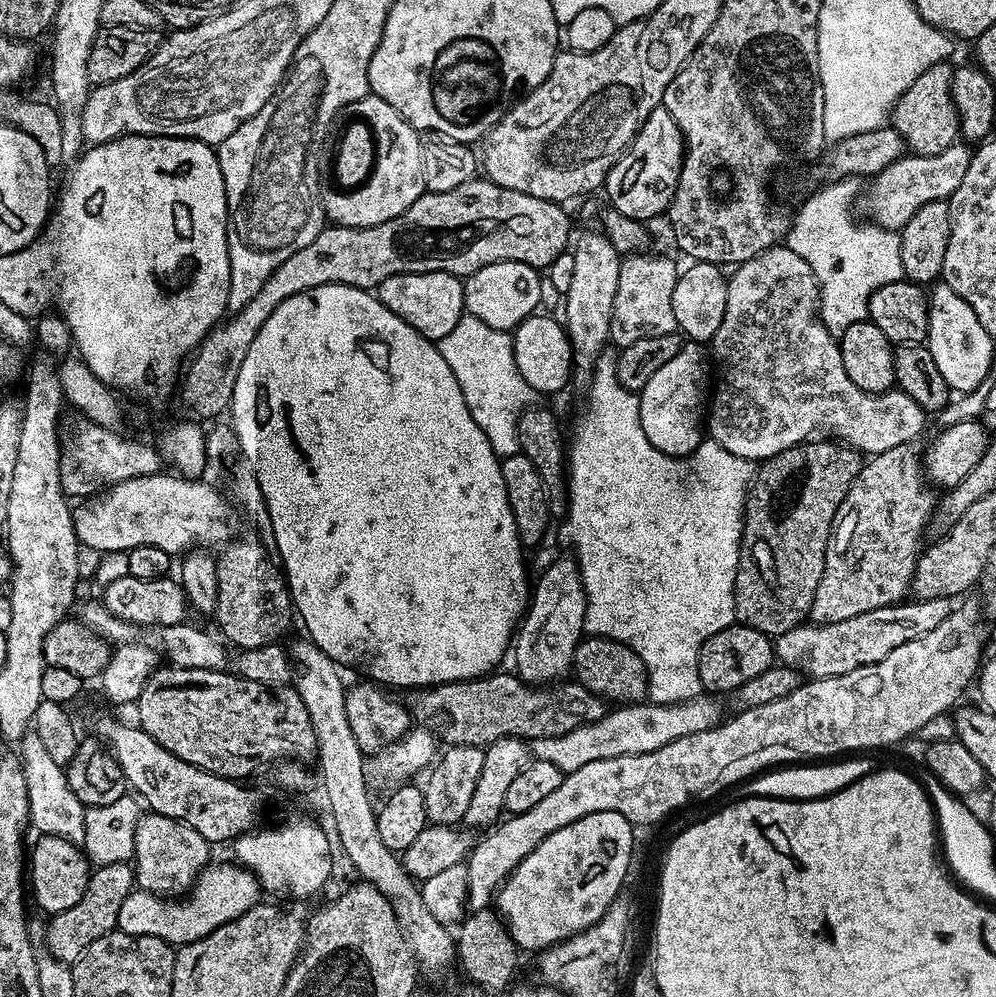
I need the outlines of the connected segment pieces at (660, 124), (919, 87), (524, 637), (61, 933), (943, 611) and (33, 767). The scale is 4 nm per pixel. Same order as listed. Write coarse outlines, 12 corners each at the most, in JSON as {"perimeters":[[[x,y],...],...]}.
{"perimeters":[[[663,106],[608,171],[626,218],[663,217],[680,185],[684,135]],[[948,62],[930,64],[892,106],[915,155],[957,143]],[[575,559],[535,581],[514,637],[515,675],[573,671],[586,594]],[[131,863],[96,868],[51,917],[47,951],[73,965],[113,931],[134,890]],[[951,599],[875,608],[775,637],[808,678],[878,662],[934,630]],[[35,730],[18,755],[40,836],[83,845],[86,805]]]}

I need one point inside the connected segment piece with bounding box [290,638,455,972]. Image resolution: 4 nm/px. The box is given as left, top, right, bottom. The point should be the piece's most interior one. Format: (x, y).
(318, 682)

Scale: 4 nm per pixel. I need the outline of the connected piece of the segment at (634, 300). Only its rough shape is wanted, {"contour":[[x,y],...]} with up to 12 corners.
{"contour":[[625,255],[608,335],[622,350],[677,331],[678,267]]}

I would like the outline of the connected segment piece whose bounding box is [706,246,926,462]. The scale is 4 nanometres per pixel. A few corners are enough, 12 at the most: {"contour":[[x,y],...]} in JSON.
{"contour":[[806,258],[727,277],[706,428],[763,462],[813,438],[919,441],[899,390],[854,386]]}

